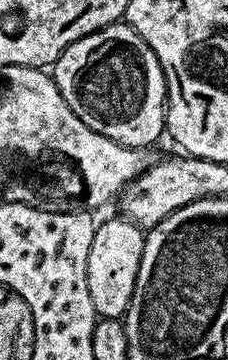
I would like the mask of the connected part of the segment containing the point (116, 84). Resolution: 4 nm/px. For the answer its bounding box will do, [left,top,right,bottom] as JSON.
[52,21,166,148]

